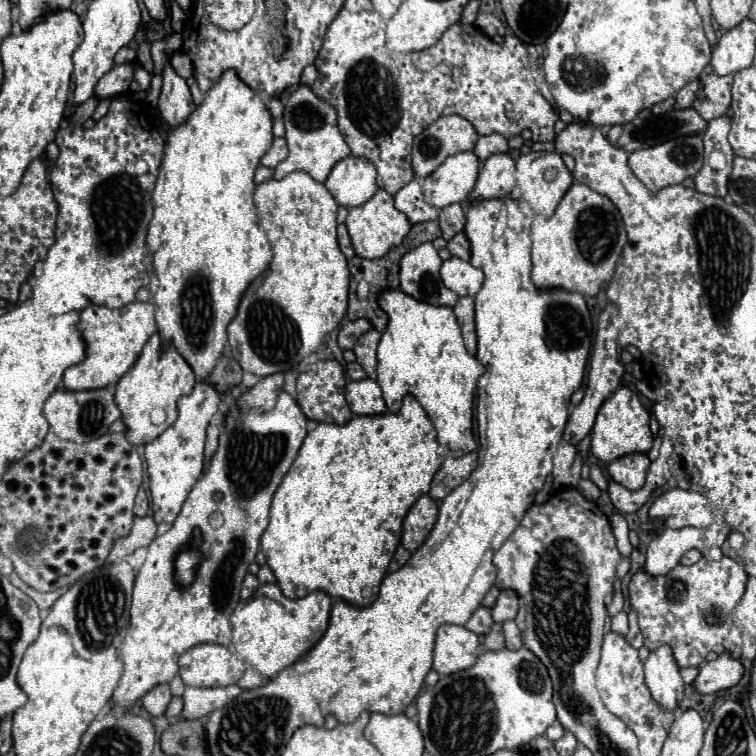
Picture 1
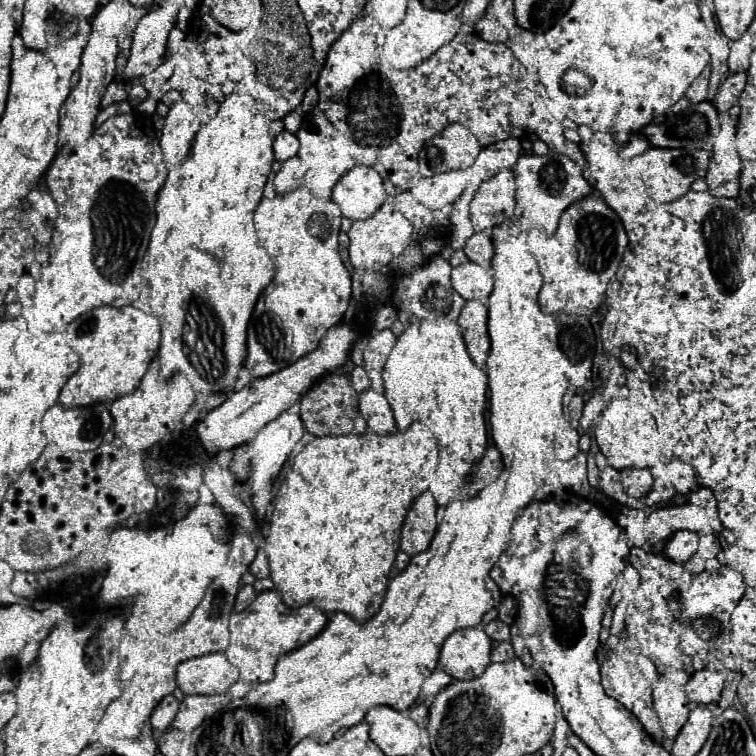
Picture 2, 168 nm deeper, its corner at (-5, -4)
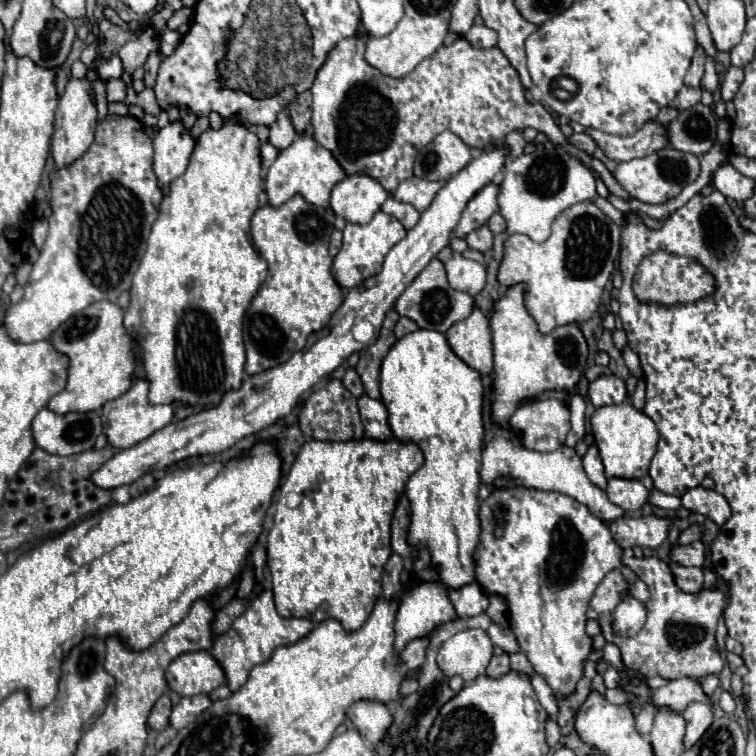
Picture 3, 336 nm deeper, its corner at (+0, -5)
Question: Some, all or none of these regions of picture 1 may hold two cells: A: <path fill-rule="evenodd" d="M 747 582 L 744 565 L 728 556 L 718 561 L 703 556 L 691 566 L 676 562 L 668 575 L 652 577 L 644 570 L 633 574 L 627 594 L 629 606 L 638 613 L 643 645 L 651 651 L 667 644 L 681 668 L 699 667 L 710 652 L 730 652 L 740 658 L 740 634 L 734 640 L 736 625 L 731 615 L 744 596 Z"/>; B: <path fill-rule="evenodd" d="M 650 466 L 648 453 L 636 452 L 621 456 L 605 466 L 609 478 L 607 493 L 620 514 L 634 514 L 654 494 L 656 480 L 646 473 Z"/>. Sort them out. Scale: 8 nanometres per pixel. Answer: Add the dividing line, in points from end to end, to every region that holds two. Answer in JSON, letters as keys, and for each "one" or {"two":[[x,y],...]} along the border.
{"A":"one","B":{"two":[[609,479],[611,478],[630,490],[638,489],[644,485]]}}

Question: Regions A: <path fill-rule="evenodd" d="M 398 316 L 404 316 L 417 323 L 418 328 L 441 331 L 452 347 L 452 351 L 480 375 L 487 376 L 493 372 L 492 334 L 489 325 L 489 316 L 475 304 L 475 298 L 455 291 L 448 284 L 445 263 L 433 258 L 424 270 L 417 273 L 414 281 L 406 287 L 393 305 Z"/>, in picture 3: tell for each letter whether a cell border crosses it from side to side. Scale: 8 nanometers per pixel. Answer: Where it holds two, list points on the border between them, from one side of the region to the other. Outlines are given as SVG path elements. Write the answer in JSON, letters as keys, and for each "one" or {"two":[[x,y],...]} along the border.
{"A":{"two":[[474,303],[468,316],[458,320],[444,332]]}}

